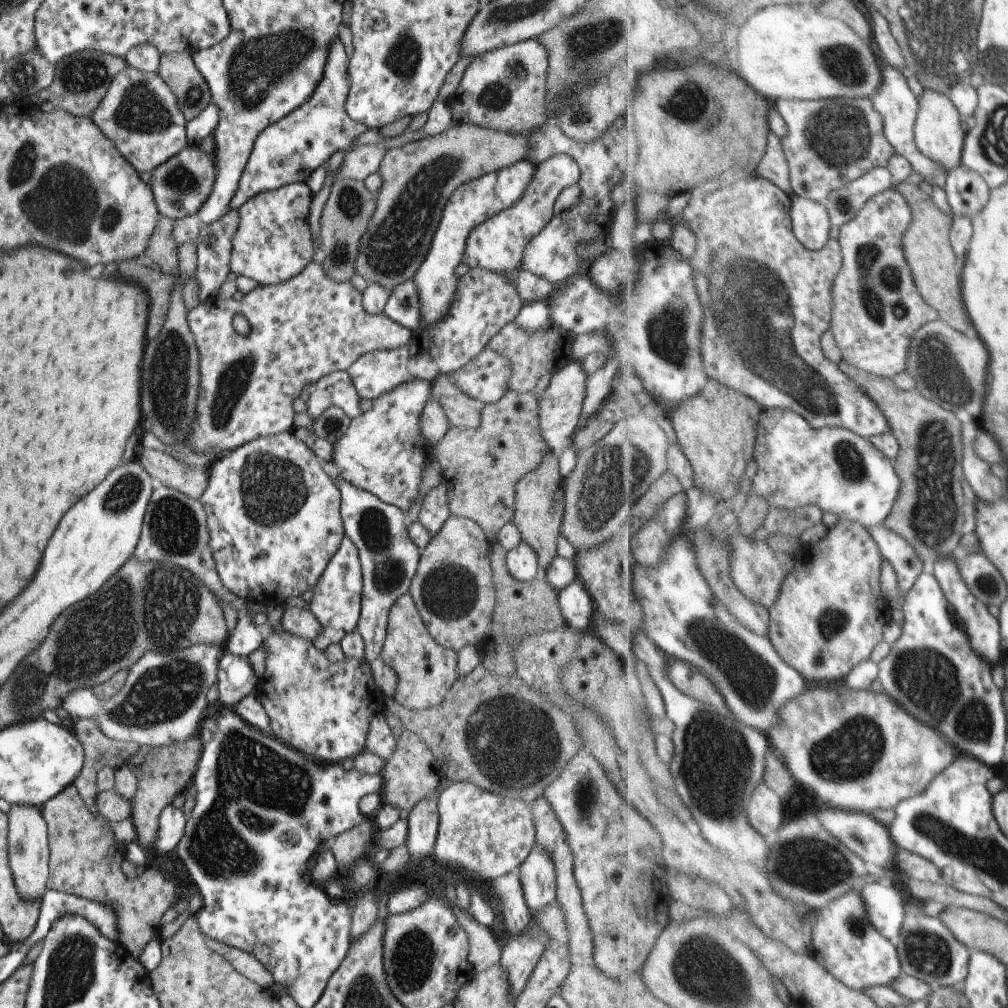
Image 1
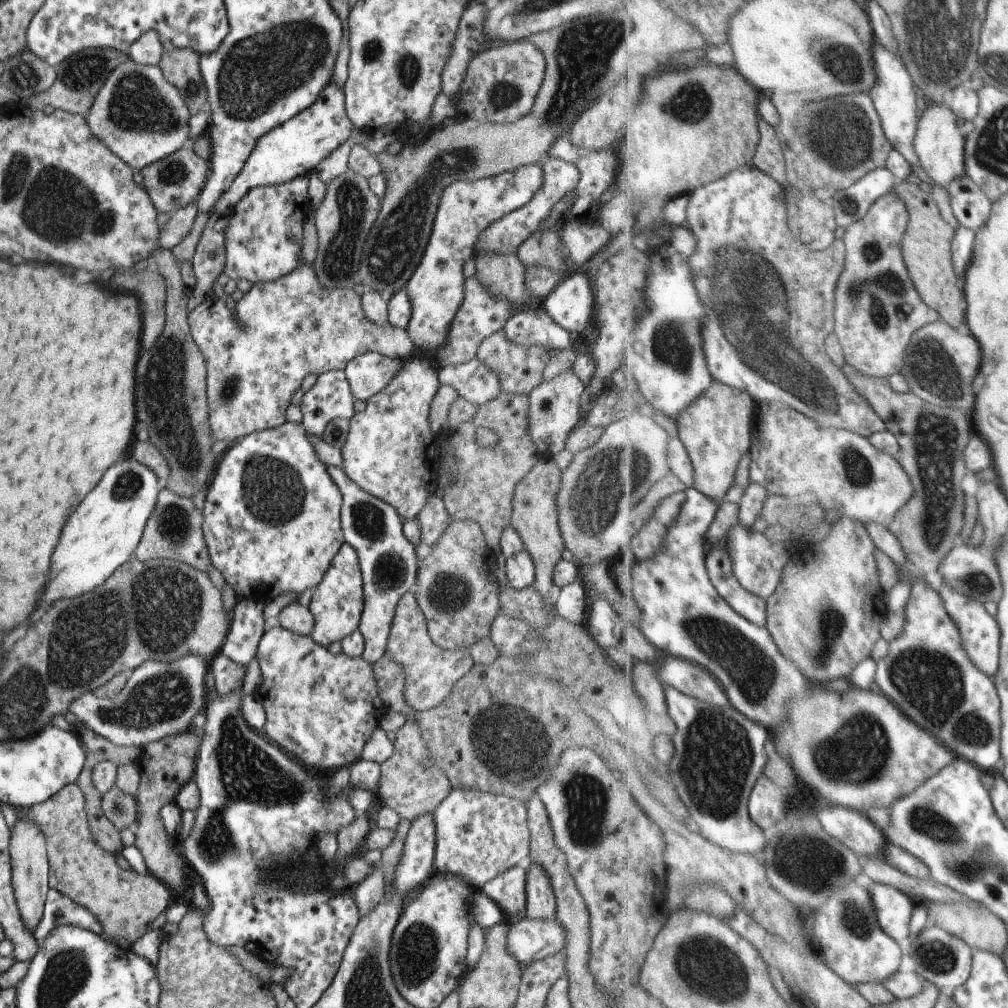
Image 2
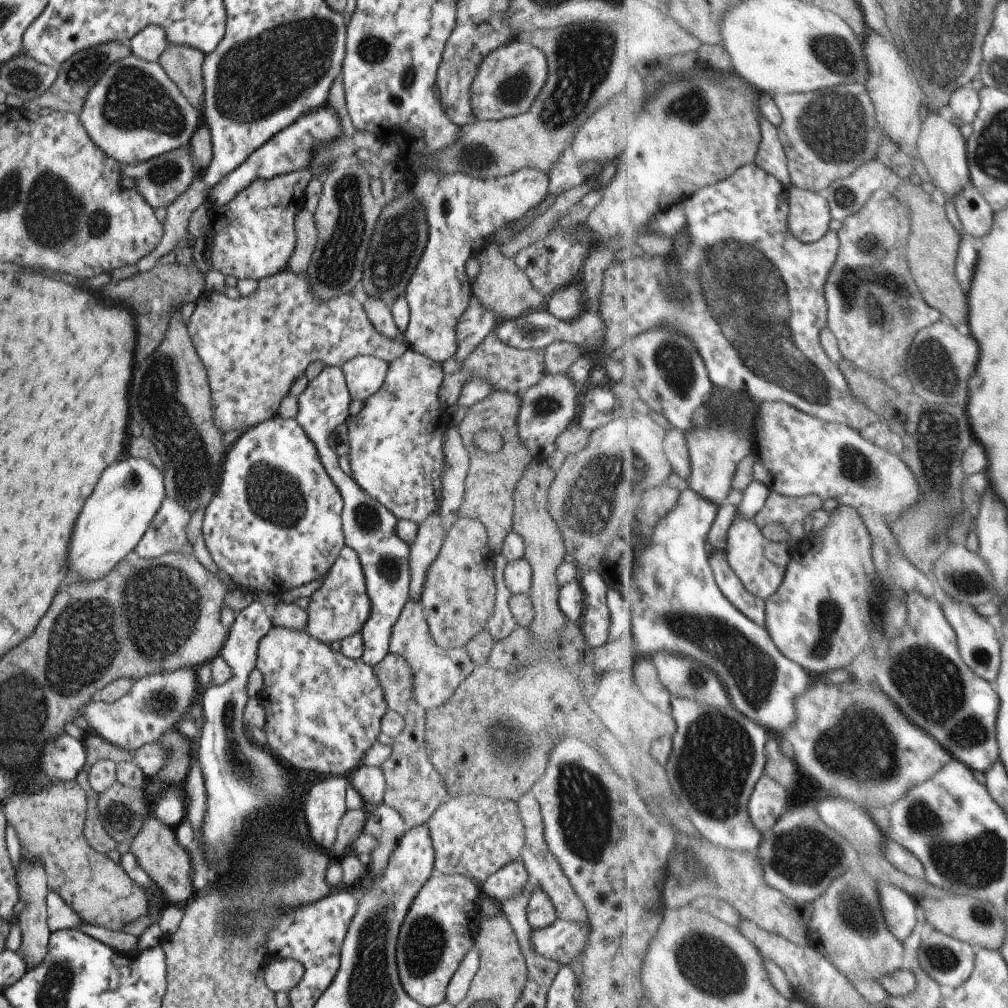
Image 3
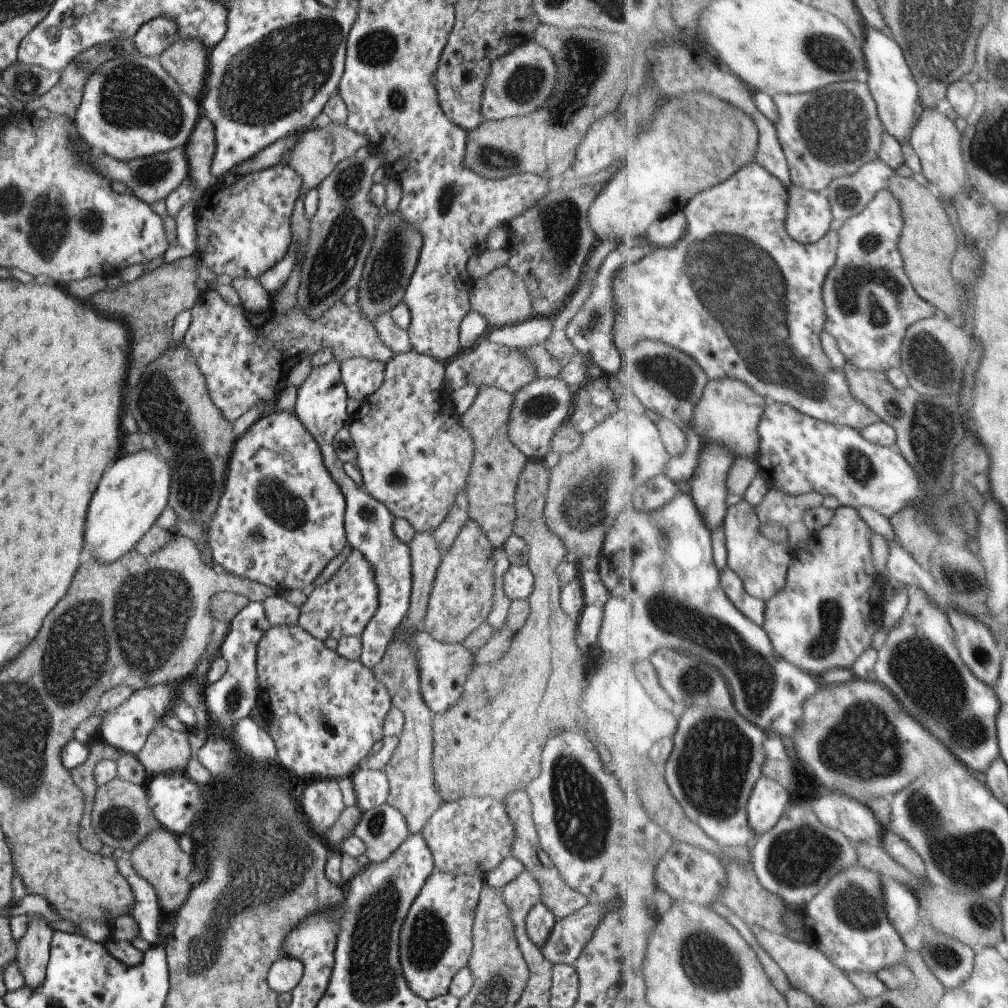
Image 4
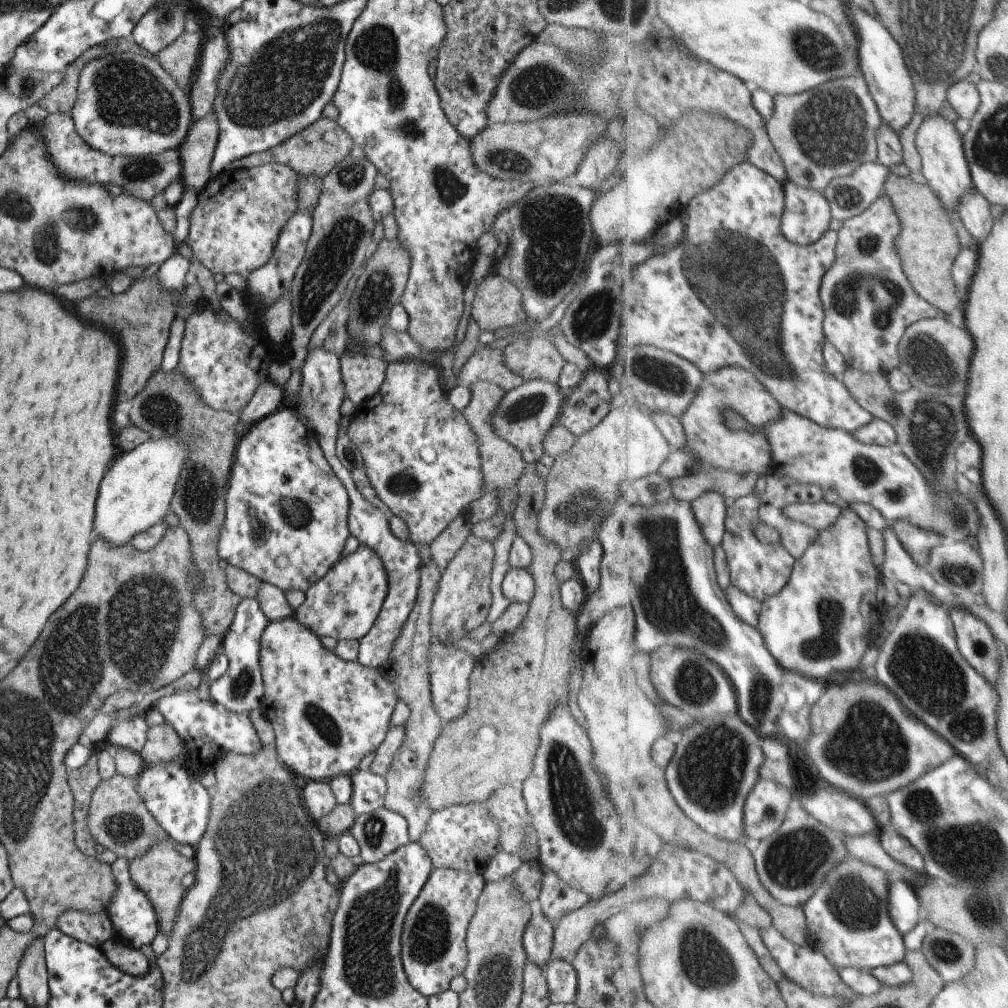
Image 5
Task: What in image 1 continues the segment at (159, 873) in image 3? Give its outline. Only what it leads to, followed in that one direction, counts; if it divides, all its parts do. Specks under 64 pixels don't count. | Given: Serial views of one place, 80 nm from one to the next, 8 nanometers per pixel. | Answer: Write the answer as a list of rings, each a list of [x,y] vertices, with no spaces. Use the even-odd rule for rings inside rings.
[[[198,738],[166,747],[153,748],[149,745],[138,745],[137,750],[124,763],[136,780],[136,789],[130,800],[129,818],[137,834],[135,841],[144,851],[156,854],[152,842],[156,833],[158,816],[163,807],[169,805],[173,798],[191,785],[201,746]]]

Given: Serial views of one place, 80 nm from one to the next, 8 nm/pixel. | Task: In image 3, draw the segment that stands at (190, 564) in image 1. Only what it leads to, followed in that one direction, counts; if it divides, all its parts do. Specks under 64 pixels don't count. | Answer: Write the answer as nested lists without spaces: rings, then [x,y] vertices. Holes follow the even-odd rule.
[[[165,496],[147,525],[134,552],[142,559],[152,559],[165,553],[191,555],[191,544],[185,527],[192,515],[181,503]]]

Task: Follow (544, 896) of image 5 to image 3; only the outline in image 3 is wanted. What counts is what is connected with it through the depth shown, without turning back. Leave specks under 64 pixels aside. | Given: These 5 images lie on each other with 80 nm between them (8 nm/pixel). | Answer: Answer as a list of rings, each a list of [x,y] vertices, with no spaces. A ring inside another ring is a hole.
[[[531,792],[520,796],[515,802],[518,804],[519,818],[526,832],[524,845],[520,850],[519,858],[521,858],[521,863],[524,864],[528,871],[529,879],[537,882],[542,888],[542,891],[549,897],[557,917],[566,921],[585,923],[588,920],[586,908],[581,902],[581,899],[575,894],[568,878],[563,874],[557,859],[551,854],[551,851],[547,848],[546,842],[544,841],[542,816],[538,802]]]

